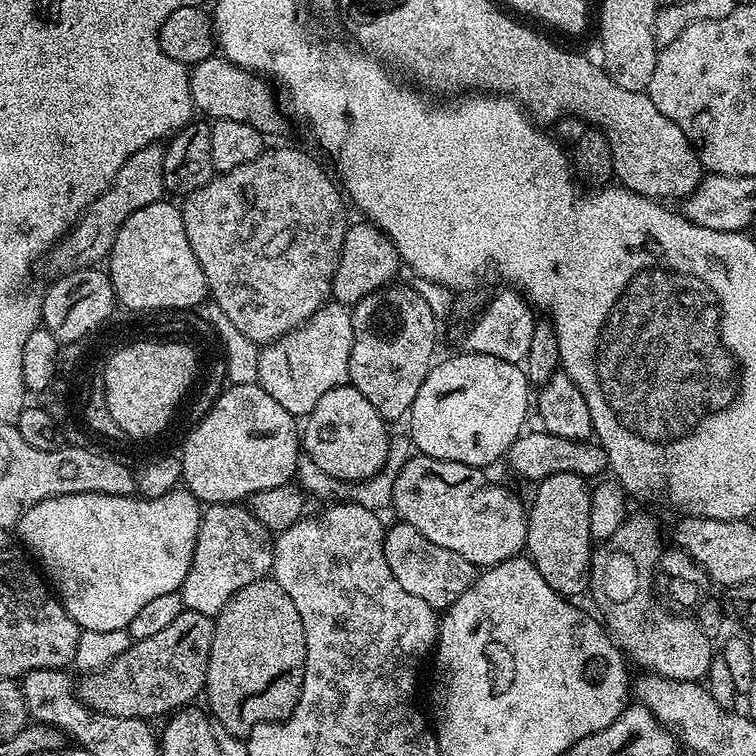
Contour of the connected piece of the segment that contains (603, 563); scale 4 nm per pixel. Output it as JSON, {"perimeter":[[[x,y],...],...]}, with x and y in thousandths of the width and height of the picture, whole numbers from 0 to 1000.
{"perimeter":[[[832,681],[825,693],[817,696],[817,706],[787,721],[780,788],[788,792],[798,824],[832,874],[839,873],[869,894],[926,902],[939,886],[944,847],[914,813],[896,812],[870,792],[865,774],[874,729],[873,698],[866,685]]]}

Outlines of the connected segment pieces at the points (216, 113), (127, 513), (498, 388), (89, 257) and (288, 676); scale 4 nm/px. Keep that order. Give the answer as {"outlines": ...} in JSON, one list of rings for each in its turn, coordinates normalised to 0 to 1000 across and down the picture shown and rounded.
{"outlines":[[[[283,71],[267,82],[253,86],[249,107],[255,144],[261,149],[271,148],[275,152],[271,155],[276,160],[325,161],[336,167],[336,172],[351,177],[374,172],[376,159],[370,155],[373,138],[361,112],[351,102],[337,95],[328,95],[324,90],[317,90],[310,82],[304,82],[296,73]]],[[[234,648],[225,653],[214,653],[214,659],[198,659],[197,661],[184,653],[173,656],[152,656],[134,651],[82,653],[50,664],[45,669],[40,669],[40,675],[34,675],[34,680],[29,680],[24,694],[24,705],[26,704],[24,714],[44,737],[48,734],[53,739],[54,747],[52,746],[52,750],[56,753],[57,761],[66,769],[79,798],[90,808],[93,817],[98,817],[98,823],[107,833],[165,833],[172,823],[177,823],[177,812],[183,812],[183,807],[188,807],[188,802],[194,802],[200,794],[209,791],[209,786],[238,782],[241,770],[251,754],[251,743],[257,738],[257,722],[262,717],[266,676],[265,663],[247,648]]],[[[610,464],[608,471],[598,471],[594,476],[573,480],[571,488],[563,495],[563,505],[558,505],[558,516],[553,516],[553,526],[548,526],[542,541],[542,557],[545,556],[545,582],[550,586],[549,597],[557,603],[579,606],[590,611],[611,611],[616,616],[644,620],[646,614],[651,614],[656,607],[665,604],[672,597],[672,591],[683,583],[694,570],[693,554],[701,550],[701,509],[698,497],[693,493],[692,485],[687,481],[664,479],[664,474],[648,474],[648,468],[632,468],[631,466]]],[[[208,188],[196,190],[167,209],[138,255],[116,271],[116,276],[106,284],[90,311],[83,312],[63,335],[61,349],[70,354],[70,361],[83,362],[131,351],[148,332],[151,315],[156,304],[161,304],[161,294],[167,294],[167,288],[172,288],[177,278],[188,278],[188,272],[198,272],[218,263],[217,198],[218,192]]],[[[358,765],[320,775],[283,817],[283,849],[269,913],[279,951],[306,974],[327,975],[336,960],[366,951],[358,910],[376,915],[374,940],[386,942],[399,913],[403,881],[405,839],[378,780]]]]}

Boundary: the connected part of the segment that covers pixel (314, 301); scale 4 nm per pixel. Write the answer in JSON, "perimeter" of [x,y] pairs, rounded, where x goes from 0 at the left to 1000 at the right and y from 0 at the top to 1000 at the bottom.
{"perimeter":[[[351,194],[331,214],[320,220],[310,220],[310,225],[282,231],[280,238],[272,246],[247,255],[242,261],[243,270],[238,275],[241,294],[246,299],[246,316],[251,319],[251,331],[257,331],[257,341],[262,341],[262,352],[267,352],[267,362],[272,362],[272,373],[279,396],[291,406],[294,415],[325,442],[325,447],[335,450],[340,458],[360,454],[370,448],[378,440],[389,438],[397,430],[405,427],[422,407],[435,401],[439,389],[439,369],[444,361],[444,353],[450,345],[450,333],[455,329],[455,312],[460,307],[463,287],[455,282],[456,261],[447,247],[446,239],[429,229],[429,222],[418,212],[411,212],[402,201],[392,196],[360,196]]]}

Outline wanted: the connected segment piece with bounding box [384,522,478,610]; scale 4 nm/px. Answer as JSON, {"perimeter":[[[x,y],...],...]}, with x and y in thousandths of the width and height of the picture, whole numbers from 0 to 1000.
{"perimeter":[[[524,690],[520,698],[517,694],[509,702],[508,731],[511,743],[516,743],[516,759],[526,765],[532,780],[548,786],[548,791],[558,791],[558,796],[578,807],[593,804],[602,794],[611,791],[632,761],[630,747],[616,743],[611,733],[601,733],[601,728],[590,728],[590,722],[569,717],[563,706],[553,706],[548,696],[533,690]]]}

